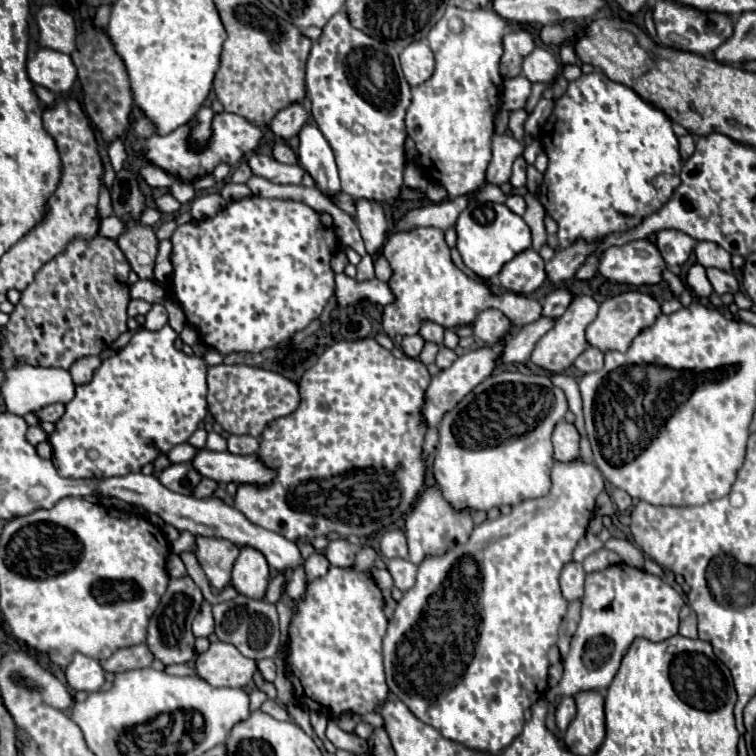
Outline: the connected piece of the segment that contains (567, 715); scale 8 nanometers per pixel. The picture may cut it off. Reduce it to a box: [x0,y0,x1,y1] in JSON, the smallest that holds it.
[556,696,576,734]

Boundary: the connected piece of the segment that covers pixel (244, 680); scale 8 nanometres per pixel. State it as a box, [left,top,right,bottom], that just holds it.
[196,642,256,688]

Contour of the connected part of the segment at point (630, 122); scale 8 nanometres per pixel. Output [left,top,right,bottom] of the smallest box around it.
[538,70,682,248]

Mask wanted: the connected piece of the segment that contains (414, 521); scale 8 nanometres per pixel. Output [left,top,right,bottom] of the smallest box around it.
[406,484,474,564]

